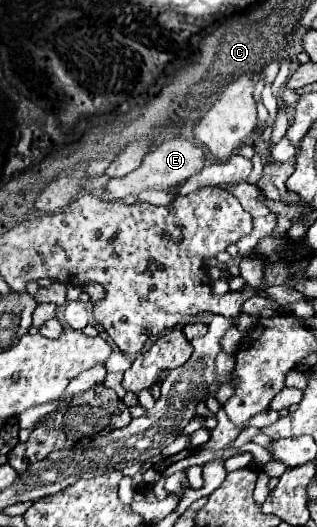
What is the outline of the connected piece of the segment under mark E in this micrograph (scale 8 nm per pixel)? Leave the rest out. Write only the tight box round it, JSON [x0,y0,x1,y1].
[106,138,204,204]

